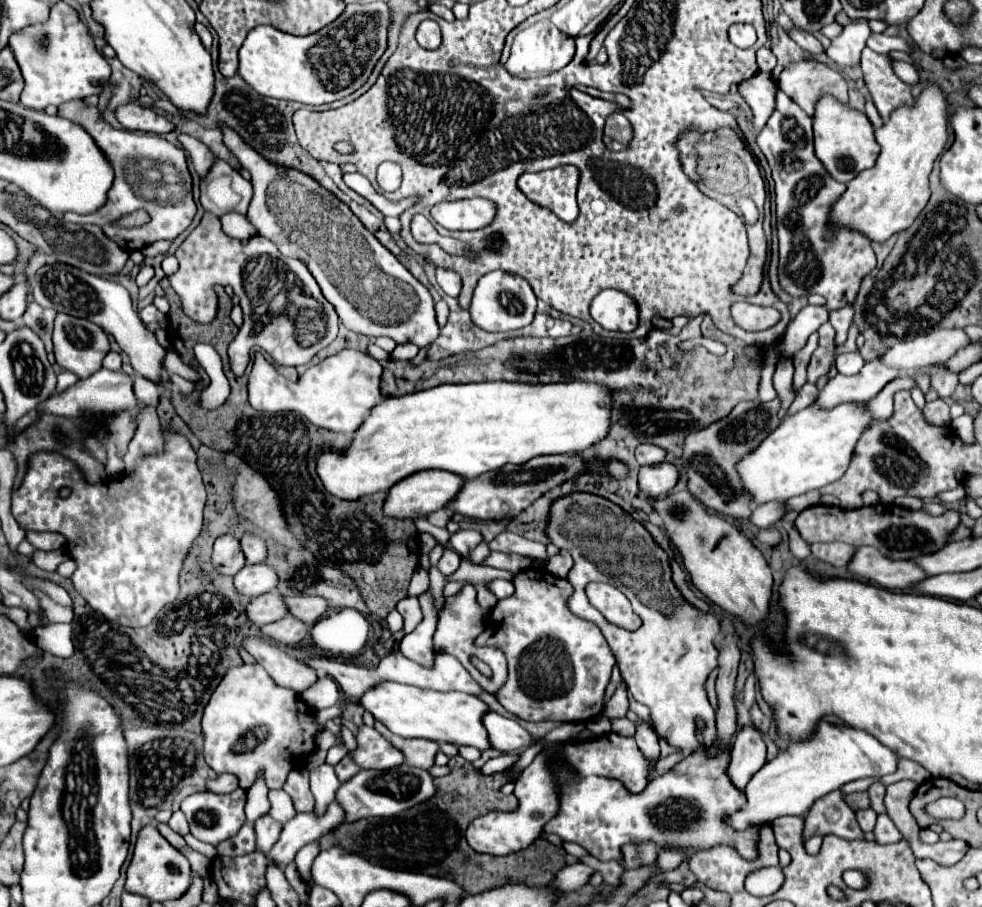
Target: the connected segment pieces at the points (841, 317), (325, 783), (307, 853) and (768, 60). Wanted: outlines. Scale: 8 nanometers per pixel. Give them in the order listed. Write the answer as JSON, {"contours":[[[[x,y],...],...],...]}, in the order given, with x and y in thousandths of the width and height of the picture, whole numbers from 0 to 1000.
{"contours":[[[[868,335],[864,336],[864,338],[845,344],[845,356],[847,356],[849,363],[851,363],[851,378],[853,378],[853,380],[858,380],[862,377],[869,347],[870,338]]],[[[330,841],[330,843],[322,846],[322,848],[318,848],[316,850],[316,868],[318,868],[320,881],[322,881],[320,896],[322,899],[332,896],[334,888],[340,883],[342,870],[346,868],[346,861],[344,861],[344,857],[340,852],[340,846]]],[[[326,925],[318,927],[316,932],[310,932],[310,934],[301,940],[301,947],[299,947],[299,951],[303,954],[303,963],[305,963],[305,967],[308,967],[312,974],[318,974],[316,954],[320,951],[320,945],[324,945],[324,940],[326,940],[324,927],[326,927]]],[[[775,52],[770,57],[770,66],[772,71],[772,77],[775,79],[785,80],[790,72],[790,63],[782,52]]]]}

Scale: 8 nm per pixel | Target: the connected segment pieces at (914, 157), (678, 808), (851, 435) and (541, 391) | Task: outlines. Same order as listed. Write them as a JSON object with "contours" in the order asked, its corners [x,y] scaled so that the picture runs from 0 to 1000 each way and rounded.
{"contours":[[[[943,92],[939,105],[929,118],[912,120],[904,136],[892,142],[892,155],[898,164],[892,182],[882,186],[872,197],[868,197],[847,226],[843,235],[845,257],[841,264],[847,264],[855,252],[866,252],[878,257],[884,266],[900,268],[908,259],[923,255],[947,219],[945,195],[949,191],[951,178],[961,166],[965,155],[965,109],[957,103],[955,96]]],[[[715,828],[705,830],[695,837],[682,854],[668,857],[650,877],[644,877],[625,859],[585,857],[587,852],[582,852],[580,846],[568,841],[566,857],[572,870],[572,885],[568,901],[554,910],[554,918],[566,918],[574,927],[585,927],[611,949],[631,949],[631,936],[642,927],[666,927],[670,934],[695,934],[707,938],[719,938],[727,932],[743,929],[758,947],[768,947],[772,940],[772,912],[749,918],[735,905],[737,896],[754,892],[758,879],[739,857],[739,841],[739,830],[727,837],[721,837]]],[[[857,444],[847,451],[825,447],[798,460],[792,473],[784,477],[774,493],[752,510],[758,537],[768,546],[768,555],[774,557],[804,550],[853,530],[866,513],[874,482],[888,464],[892,464],[892,460],[882,451],[882,444]]],[[[497,420],[473,424],[446,424],[434,431],[395,438],[383,447],[354,497],[330,497],[324,504],[324,524],[334,544],[348,550],[365,550],[385,541],[395,541],[401,533],[432,517],[452,517],[475,528],[509,517],[515,510],[532,513],[548,502],[589,499],[615,482],[623,471],[623,436],[617,424],[599,420],[572,420],[556,424]]]]}

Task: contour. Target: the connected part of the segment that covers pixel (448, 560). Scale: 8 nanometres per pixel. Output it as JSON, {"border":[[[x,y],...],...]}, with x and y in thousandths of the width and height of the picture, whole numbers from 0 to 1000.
{"border":[[[454,605],[452,614],[450,614],[448,621],[446,621],[446,627],[448,627],[450,632],[458,634],[458,632],[462,632],[466,625],[468,625],[468,614],[466,614],[466,610],[460,607],[460,605]]]}

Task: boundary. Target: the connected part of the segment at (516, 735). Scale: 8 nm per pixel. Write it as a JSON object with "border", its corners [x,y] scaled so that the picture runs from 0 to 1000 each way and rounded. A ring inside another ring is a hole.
{"border":[[[495,784],[491,791],[491,799],[497,806],[499,824],[507,828],[527,828],[540,824],[540,808],[530,802],[525,795],[515,793],[503,784]]]}

